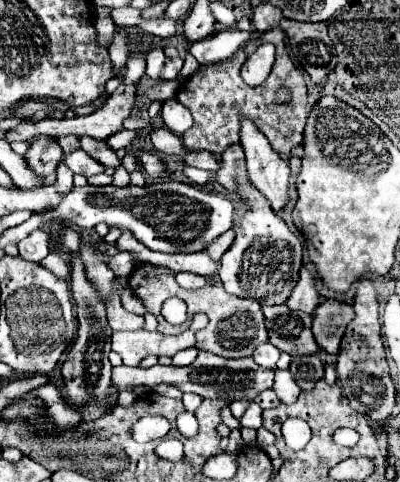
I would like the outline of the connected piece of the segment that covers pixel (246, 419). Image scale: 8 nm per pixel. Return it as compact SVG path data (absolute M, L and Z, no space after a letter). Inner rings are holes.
M253 401L249 407L247 407L247 411L243 413L243 417L241 417L241 425L243 427L251 427L251 429L259 429L261 427L261 407Z

